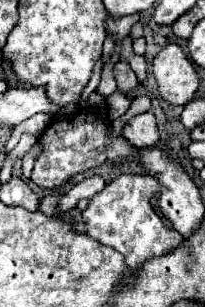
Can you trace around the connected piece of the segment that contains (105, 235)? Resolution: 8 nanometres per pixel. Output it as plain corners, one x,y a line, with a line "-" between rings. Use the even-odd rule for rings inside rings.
122,174
106,184
104,190
94,194
86,210
82,210
86,234
100,244
122,252
124,264
130,270
138,270
150,258
170,254
170,250
176,250
184,240
176,230
170,230
152,208
150,200
158,188
158,180
150,174

